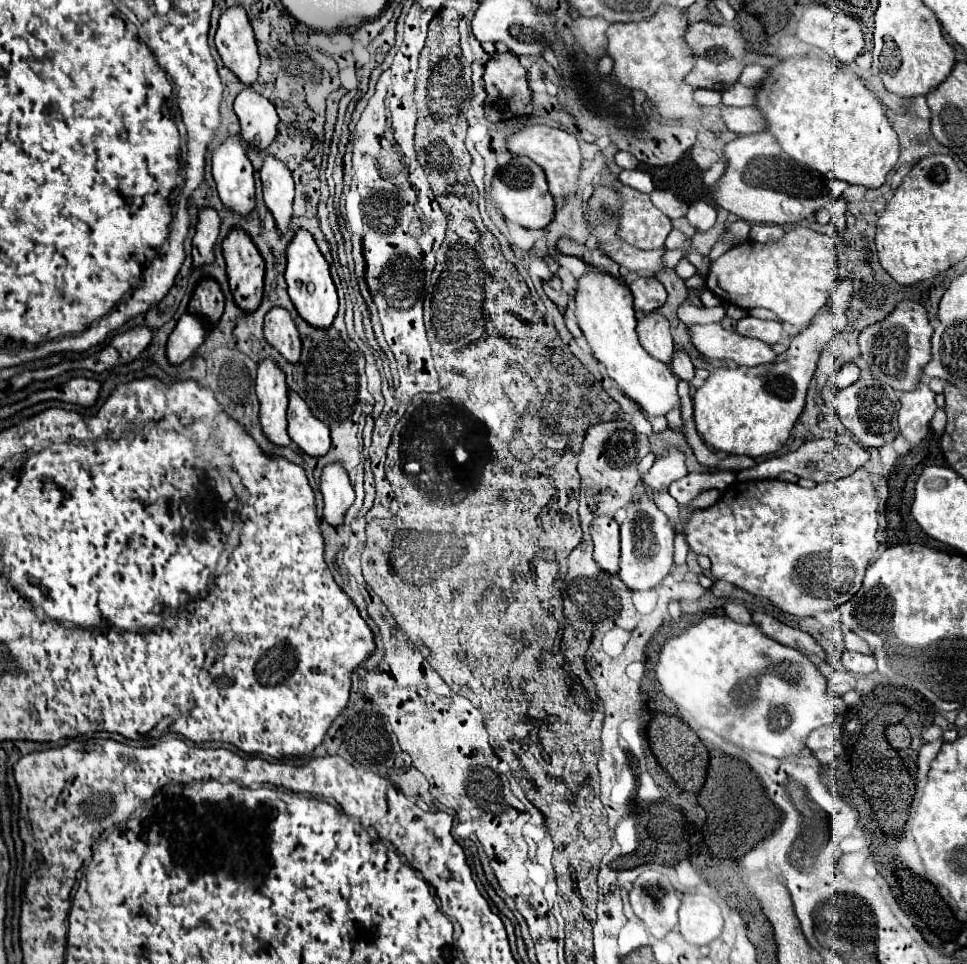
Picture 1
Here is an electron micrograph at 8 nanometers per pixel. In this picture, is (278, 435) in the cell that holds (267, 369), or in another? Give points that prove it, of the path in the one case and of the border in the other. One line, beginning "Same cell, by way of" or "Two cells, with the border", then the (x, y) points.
Same cell, by way of (271, 393), (278, 406)

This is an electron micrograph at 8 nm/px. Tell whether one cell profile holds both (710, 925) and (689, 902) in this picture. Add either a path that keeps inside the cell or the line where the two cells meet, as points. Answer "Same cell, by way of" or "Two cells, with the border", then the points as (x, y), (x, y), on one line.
Same cell, by way of (695, 917)

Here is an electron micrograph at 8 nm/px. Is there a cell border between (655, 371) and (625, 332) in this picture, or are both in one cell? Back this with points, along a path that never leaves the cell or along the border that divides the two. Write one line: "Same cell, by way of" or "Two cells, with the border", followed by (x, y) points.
Same cell, by way of (631, 355)

